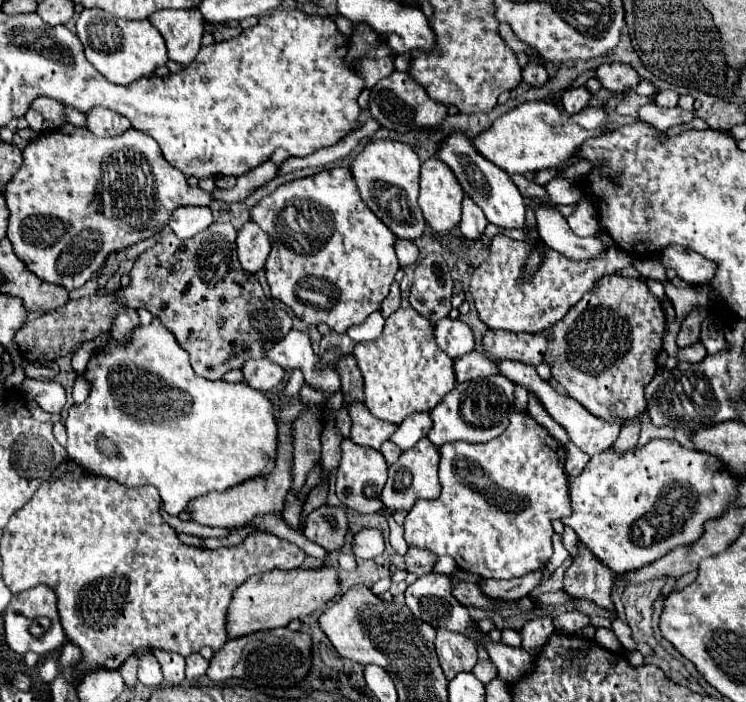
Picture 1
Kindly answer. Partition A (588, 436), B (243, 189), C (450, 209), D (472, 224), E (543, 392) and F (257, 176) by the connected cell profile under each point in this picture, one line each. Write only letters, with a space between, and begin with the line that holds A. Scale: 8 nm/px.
A E
B F
C
D

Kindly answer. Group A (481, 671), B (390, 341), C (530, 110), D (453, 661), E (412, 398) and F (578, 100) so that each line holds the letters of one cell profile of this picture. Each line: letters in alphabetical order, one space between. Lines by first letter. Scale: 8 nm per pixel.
A
B E
C
D
F

